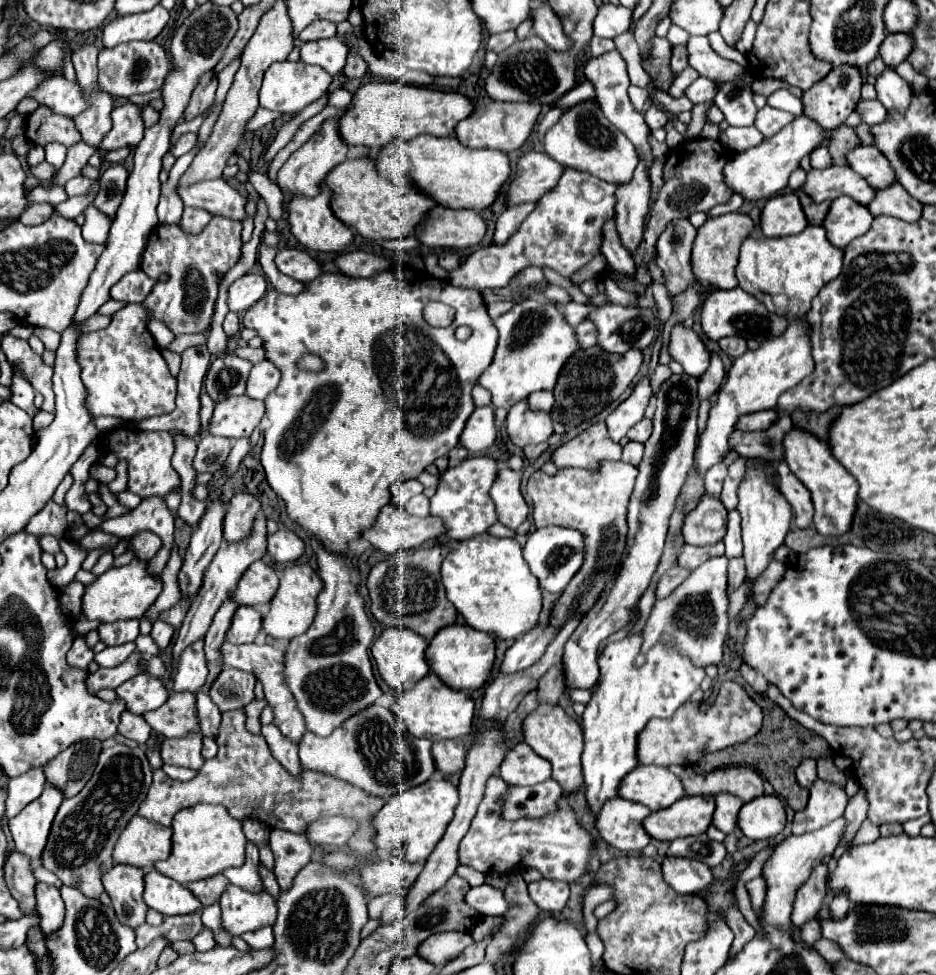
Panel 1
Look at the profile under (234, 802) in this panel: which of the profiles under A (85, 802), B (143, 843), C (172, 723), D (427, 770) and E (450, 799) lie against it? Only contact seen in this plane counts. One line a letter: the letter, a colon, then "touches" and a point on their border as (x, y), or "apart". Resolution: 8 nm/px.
A: touches (147, 791)
B: touches (152, 820)
C: apart
D: touches (345, 782)
E: touches (374, 826)

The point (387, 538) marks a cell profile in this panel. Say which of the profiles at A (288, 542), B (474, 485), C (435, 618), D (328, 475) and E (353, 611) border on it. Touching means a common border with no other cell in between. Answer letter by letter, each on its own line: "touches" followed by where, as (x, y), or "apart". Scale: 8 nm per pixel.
A: apart
B: touches (443, 520)
C: touches (405, 550)
D: touches (375, 518)
E: apart

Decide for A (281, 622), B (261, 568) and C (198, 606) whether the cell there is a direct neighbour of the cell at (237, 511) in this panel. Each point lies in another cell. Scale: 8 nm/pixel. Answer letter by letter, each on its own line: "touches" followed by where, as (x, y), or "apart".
A: apart
B: apart
C: touches (247, 533)

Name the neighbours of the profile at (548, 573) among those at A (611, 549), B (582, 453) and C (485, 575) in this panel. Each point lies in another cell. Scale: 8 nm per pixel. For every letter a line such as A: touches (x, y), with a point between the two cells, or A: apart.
A: touches (584, 548)
B: apart
C: touches (530, 569)

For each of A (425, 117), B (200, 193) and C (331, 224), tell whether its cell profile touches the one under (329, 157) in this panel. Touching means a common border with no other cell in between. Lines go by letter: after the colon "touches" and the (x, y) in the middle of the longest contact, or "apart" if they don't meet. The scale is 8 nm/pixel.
A: touches (338, 132)
B: apart
C: touches (307, 197)

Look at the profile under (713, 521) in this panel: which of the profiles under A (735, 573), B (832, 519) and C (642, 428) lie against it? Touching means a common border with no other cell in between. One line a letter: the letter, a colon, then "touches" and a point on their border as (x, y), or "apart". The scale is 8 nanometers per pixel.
A: apart
B: apart
C: apart

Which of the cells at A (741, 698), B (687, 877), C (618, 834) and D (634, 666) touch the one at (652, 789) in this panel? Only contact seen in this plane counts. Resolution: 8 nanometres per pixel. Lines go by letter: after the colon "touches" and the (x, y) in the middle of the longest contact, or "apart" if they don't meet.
A: touches (654, 764)
B: apart
C: touches (635, 801)
D: touches (624, 776)

